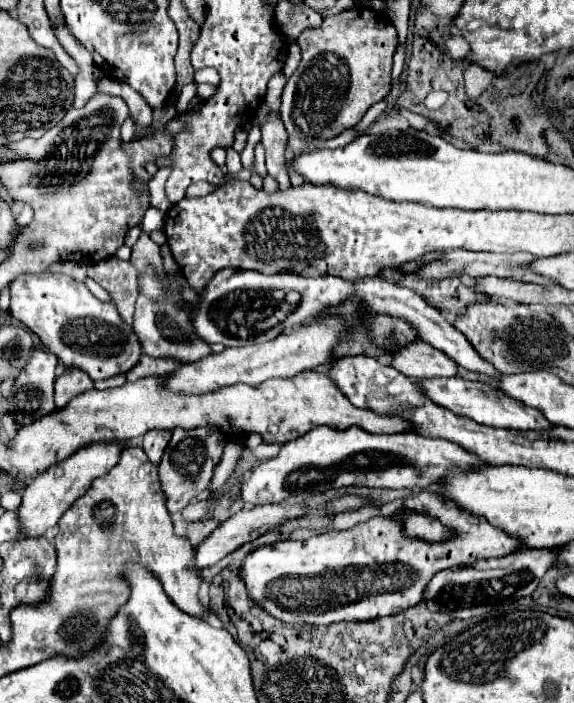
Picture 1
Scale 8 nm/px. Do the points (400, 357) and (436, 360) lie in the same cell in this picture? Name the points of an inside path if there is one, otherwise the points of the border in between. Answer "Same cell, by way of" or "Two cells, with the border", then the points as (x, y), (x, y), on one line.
Same cell, by way of (417, 366)

